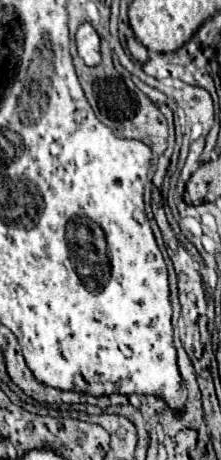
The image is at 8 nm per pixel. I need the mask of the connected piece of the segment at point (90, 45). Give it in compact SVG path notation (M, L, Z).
M82 24L76 34L76 44L78 44L78 54L84 58L88 66L100 64L100 36L92 28L92 24Z

